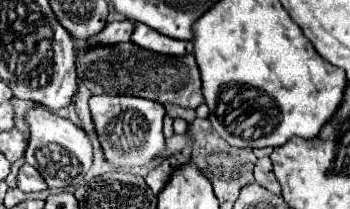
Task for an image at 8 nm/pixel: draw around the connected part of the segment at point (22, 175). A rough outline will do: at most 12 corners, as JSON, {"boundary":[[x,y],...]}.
{"boundary":[[27,163],[19,169],[17,187],[25,193],[47,189]]}

